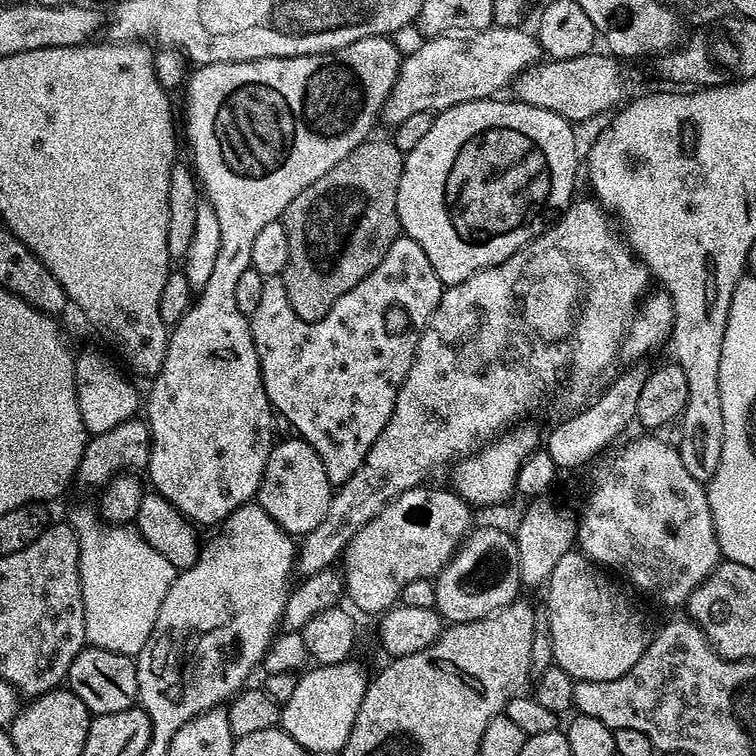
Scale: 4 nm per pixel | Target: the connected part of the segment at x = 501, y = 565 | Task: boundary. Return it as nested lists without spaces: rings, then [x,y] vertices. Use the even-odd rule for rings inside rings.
[[[473,527],[468,535],[460,541],[460,547],[448,559],[447,566],[435,577],[436,606],[435,609],[448,624],[474,622],[492,615],[499,608],[513,604],[521,595],[520,563],[518,562],[518,546],[515,535],[511,531],[503,532],[500,528]]]

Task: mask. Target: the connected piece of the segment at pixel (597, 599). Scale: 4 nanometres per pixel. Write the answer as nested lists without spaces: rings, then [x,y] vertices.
[[[579,550],[568,552],[558,558],[554,574],[550,574],[546,585],[548,598],[546,605],[549,614],[550,633],[553,639],[553,658],[555,667],[566,670],[572,679],[590,682],[610,682],[610,678],[622,678],[650,646],[654,632],[648,629],[648,620],[638,605],[611,580],[603,567],[597,566]]]

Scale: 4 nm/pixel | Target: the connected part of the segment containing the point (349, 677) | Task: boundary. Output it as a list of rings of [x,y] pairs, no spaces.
[[[356,658],[309,667],[299,677],[294,694],[282,704],[279,727],[309,754],[339,754],[346,746],[346,738],[350,738],[350,730],[354,730],[354,718],[358,718],[358,706],[362,706],[369,679],[370,672]]]

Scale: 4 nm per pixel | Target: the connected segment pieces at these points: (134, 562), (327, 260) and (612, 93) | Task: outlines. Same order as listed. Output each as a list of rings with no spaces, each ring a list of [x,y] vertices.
[[[88,508],[74,509],[72,517],[70,517],[70,523],[80,538],[80,581],[82,582],[82,606],[86,614],[86,641],[93,648],[114,650],[114,654],[126,654],[135,658],[140,655],[140,651],[146,646],[146,642],[154,630],[154,622],[158,622],[158,609],[162,606],[162,598],[166,598],[166,590],[170,590],[178,569],[170,566],[170,562],[166,562],[166,558],[162,558],[162,554],[158,554],[158,550],[154,550],[154,546],[150,546],[150,542],[146,542],[146,538],[142,538],[135,527],[109,526],[100,519],[93,509],[92,512]]]
[[[376,139],[363,140],[354,150],[350,150],[350,154],[346,154],[346,158],[342,158],[342,162],[338,162],[338,166],[334,166],[334,170],[326,170],[326,174],[322,174],[322,178],[318,178],[318,182],[310,182],[310,186],[306,186],[306,190],[302,190],[302,194],[298,194],[298,198],[294,198],[294,202],[290,202],[290,206],[286,206],[284,211],[282,219],[286,226],[286,234],[290,238],[290,262],[286,262],[282,273],[286,286],[286,298],[290,298],[290,306],[294,310],[294,314],[298,314],[298,318],[311,324],[315,320],[326,319],[334,302],[338,302],[338,298],[342,298],[342,294],[346,294],[346,290],[354,290],[354,286],[358,286],[358,282],[362,282],[362,278],[366,278],[366,274],[370,274],[370,270],[374,270],[374,266],[378,266],[378,262],[382,262],[382,258],[386,258],[386,250],[390,250],[390,246],[394,246],[394,242],[402,234],[398,218],[398,182],[402,182],[405,153],[400,152],[396,143],[391,139]]]
[[[600,50],[587,52],[578,58],[548,58],[521,72],[512,81],[510,92],[524,104],[538,106],[542,110],[554,110],[554,114],[567,120],[592,120],[603,112],[611,113],[619,109],[629,99],[628,80],[620,66],[619,59]]]

